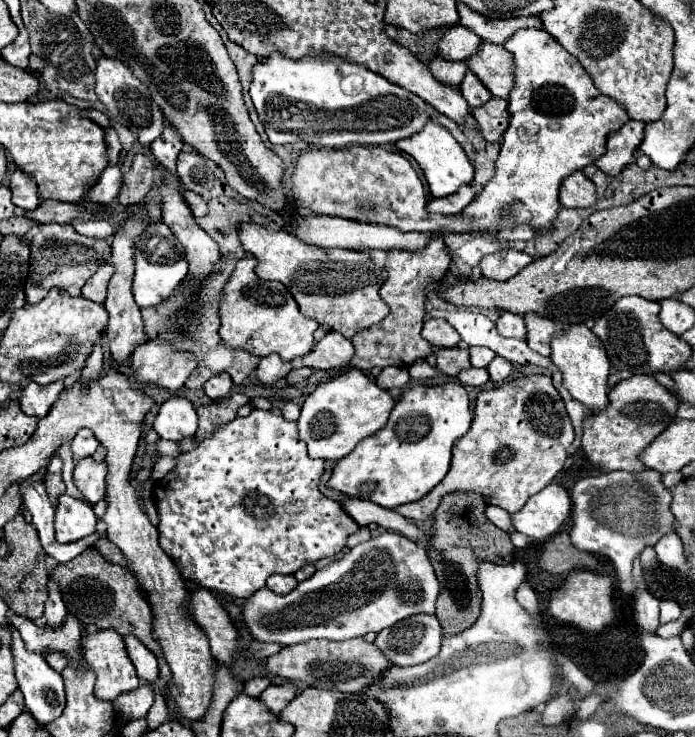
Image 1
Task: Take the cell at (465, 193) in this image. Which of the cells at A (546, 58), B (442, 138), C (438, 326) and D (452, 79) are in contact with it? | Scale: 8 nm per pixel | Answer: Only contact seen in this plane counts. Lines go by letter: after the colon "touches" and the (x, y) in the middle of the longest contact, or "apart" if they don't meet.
A: touches (469, 203)
B: touches (454, 192)
C: apart
D: apart

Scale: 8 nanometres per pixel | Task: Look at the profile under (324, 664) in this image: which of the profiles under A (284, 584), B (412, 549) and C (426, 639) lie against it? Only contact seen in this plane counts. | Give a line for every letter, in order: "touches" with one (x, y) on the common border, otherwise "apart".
A: apart
B: touches (323, 638)
C: touches (382, 653)

